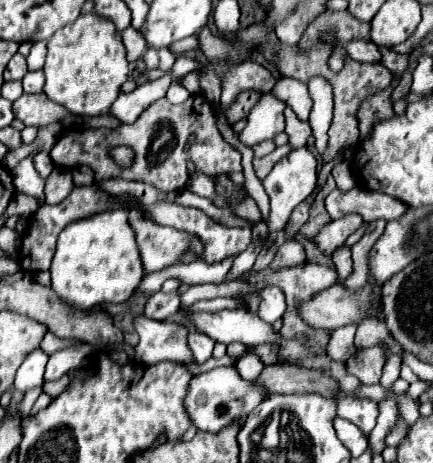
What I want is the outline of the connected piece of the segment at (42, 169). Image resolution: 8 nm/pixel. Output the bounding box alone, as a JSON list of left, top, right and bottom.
[34,152,54,178]

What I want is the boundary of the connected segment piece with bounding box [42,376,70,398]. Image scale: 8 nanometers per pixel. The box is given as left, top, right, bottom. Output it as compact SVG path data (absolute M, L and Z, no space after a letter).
M62 376L60 380L56 380L56 382L46 382L44 386L42 386L42 390L48 394L48 396L58 396L60 392L64 392L64 388L70 384L70 378L68 376Z

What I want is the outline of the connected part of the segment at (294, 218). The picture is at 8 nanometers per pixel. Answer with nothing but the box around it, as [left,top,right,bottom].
[288,194,314,238]

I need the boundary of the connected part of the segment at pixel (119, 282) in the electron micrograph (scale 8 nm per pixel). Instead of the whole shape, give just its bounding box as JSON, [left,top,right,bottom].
[50,210,144,310]

